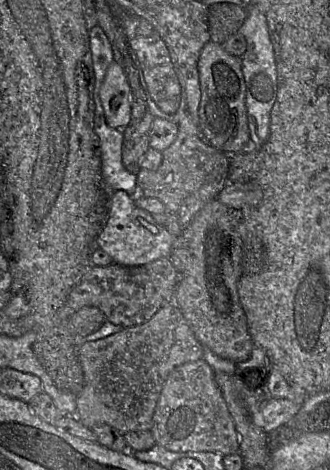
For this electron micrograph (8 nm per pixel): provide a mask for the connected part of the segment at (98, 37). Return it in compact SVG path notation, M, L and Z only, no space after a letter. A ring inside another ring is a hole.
M98 25L89 31L89 45L95 73L94 100L100 100L100 89L114 55L108 37Z

